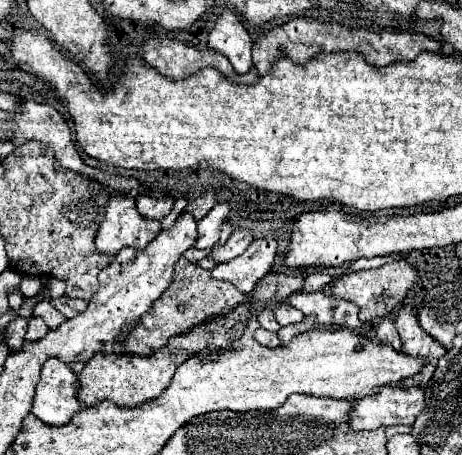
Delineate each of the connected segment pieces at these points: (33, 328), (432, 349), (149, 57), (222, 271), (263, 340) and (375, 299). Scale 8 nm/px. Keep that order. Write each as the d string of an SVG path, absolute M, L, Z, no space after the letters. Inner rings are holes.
M30 318L28 320L28 332L26 332L26 340L40 340L40 338L44 338L46 334L48 334L48 326L44 324L44 320L42 318Z
M404 306L400 310L398 320L396 320L396 330L398 330L400 338L402 338L402 354L422 358L426 362L424 368L416 376L408 376L398 386L400 388L426 386L430 382L432 372L434 372L436 360L446 354L444 346L440 342L432 340L432 336L428 336L426 332L422 332L422 328L420 328L420 324L416 320L416 312L410 306Z
M150 38L146 44L144 44L144 60L156 68L164 78L170 78L170 80L182 80L182 78L188 78L192 76L194 72L202 70L202 68L216 68L218 72L222 72L226 76L226 80L230 82L236 82L236 84L248 84L248 82L258 82L260 74L258 70L250 68L248 74L236 74L232 70L232 64L226 60L226 56L222 56L220 52L214 52L210 48L204 48L204 50L198 50L198 48L192 48L192 46L186 46L184 42L180 40L172 40L172 38Z
M262 238L262 240L254 240L242 256L236 256L234 260L218 264L210 272L214 278L228 280L240 292L250 294L256 282L270 272L274 256L276 256L276 240Z
M258 328L258 330L254 332L254 338L256 338L258 344L262 344L262 346L280 346L280 338L278 338L274 332L268 332L268 330L264 330L264 328Z
M400 258L400 260L384 264L380 268L352 272L352 274L336 280L332 284L332 294L336 298L344 298L344 300L354 302L360 308L362 322L370 322L370 320L380 320L382 316L386 316L386 308L388 308L388 314L390 314L408 296L410 288L418 282L418 278L420 278L418 268L412 266L406 258ZM380 308L384 308L384 312Z

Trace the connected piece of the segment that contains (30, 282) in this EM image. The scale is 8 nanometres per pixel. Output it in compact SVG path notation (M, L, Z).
M24 276L20 284L20 291L26 298L31 298L37 295L42 287L40 278L32 278L32 276Z

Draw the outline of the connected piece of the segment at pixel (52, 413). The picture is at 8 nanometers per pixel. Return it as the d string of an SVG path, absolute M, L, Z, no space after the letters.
M56 358L46 360L36 386L32 412L50 426L68 424L72 416L82 410L82 404L78 402L78 386L78 376L66 362Z

